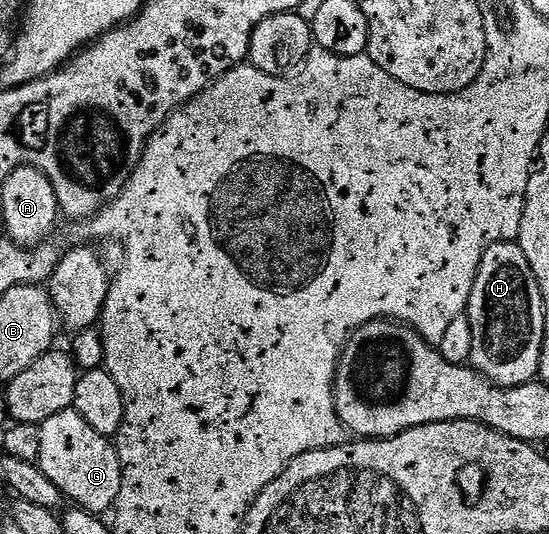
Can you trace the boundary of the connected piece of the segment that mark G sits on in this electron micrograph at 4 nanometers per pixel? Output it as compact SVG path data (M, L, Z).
M74 407L67 408L61 414L53 414L39 428L41 440L43 442L43 456L67 456L67 484L62 485L64 497L75 496L74 503L86 512L96 514L107 514L114 509L115 500L121 494L121 478L123 477L123 467L119 461L119 449L108 437L97 434L81 414L77 414Z

